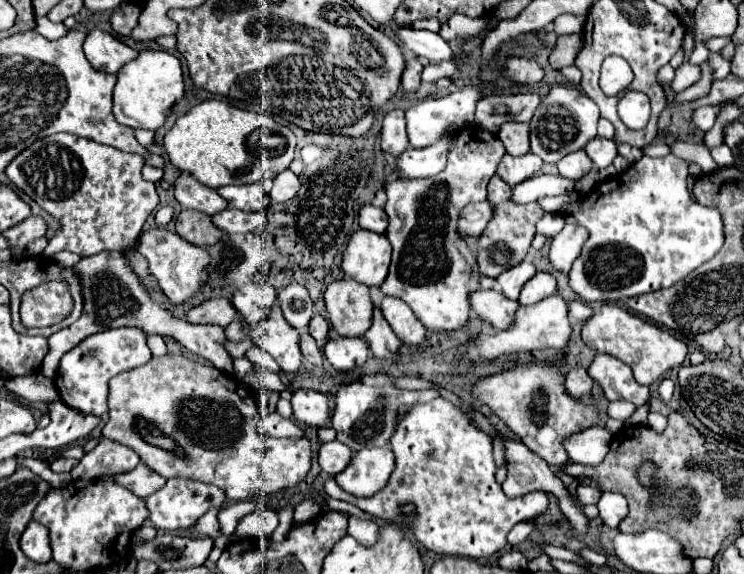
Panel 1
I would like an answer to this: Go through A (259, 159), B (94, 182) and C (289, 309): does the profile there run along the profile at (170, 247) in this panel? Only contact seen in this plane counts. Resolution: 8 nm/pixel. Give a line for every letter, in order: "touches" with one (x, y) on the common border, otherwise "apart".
A: apart
B: touches (137, 240)
C: apart

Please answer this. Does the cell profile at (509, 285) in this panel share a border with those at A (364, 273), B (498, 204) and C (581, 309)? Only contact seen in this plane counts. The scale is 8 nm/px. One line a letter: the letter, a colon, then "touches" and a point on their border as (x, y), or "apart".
A: apart
B: touches (508, 269)
C: apart

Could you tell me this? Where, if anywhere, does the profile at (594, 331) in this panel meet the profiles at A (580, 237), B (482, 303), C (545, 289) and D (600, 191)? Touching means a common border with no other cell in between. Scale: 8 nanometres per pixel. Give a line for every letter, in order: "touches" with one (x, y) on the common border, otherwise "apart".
A: apart
B: apart
C: apart
D: touches (611, 302)

